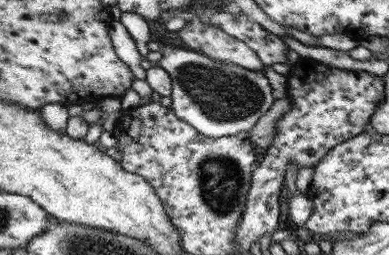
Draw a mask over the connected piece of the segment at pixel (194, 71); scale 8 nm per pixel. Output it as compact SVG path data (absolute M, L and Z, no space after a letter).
M163 44L161 49L162 58L156 62L156 65L163 67L163 70L166 70L171 77L172 104L170 107L175 111L177 118L193 126L203 136L219 138L236 135L243 130L250 131L276 100L273 97L269 80L262 71L247 70L235 64L212 59L190 49Z

